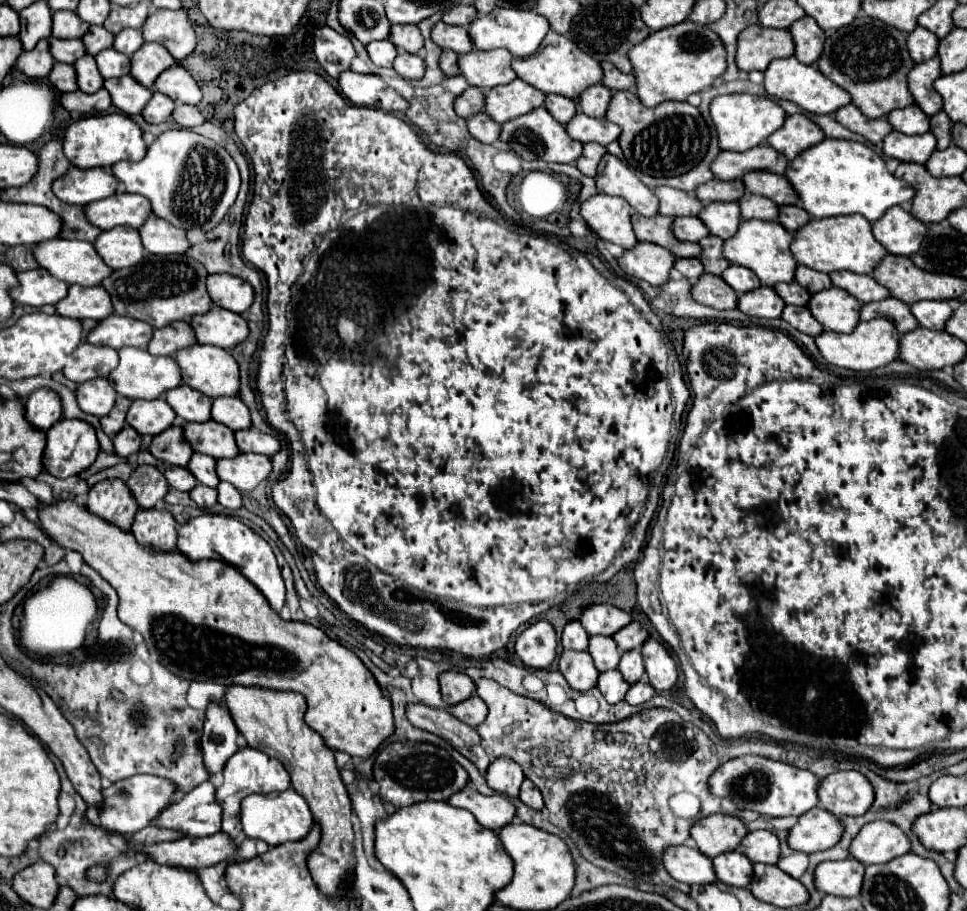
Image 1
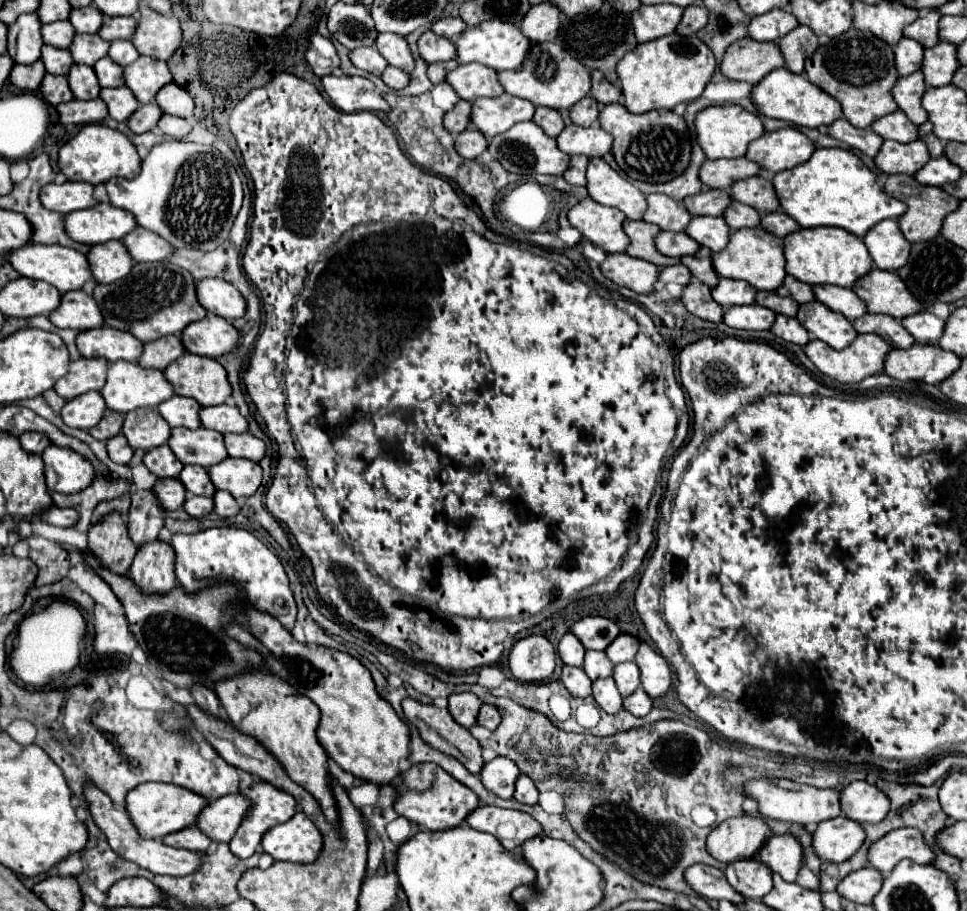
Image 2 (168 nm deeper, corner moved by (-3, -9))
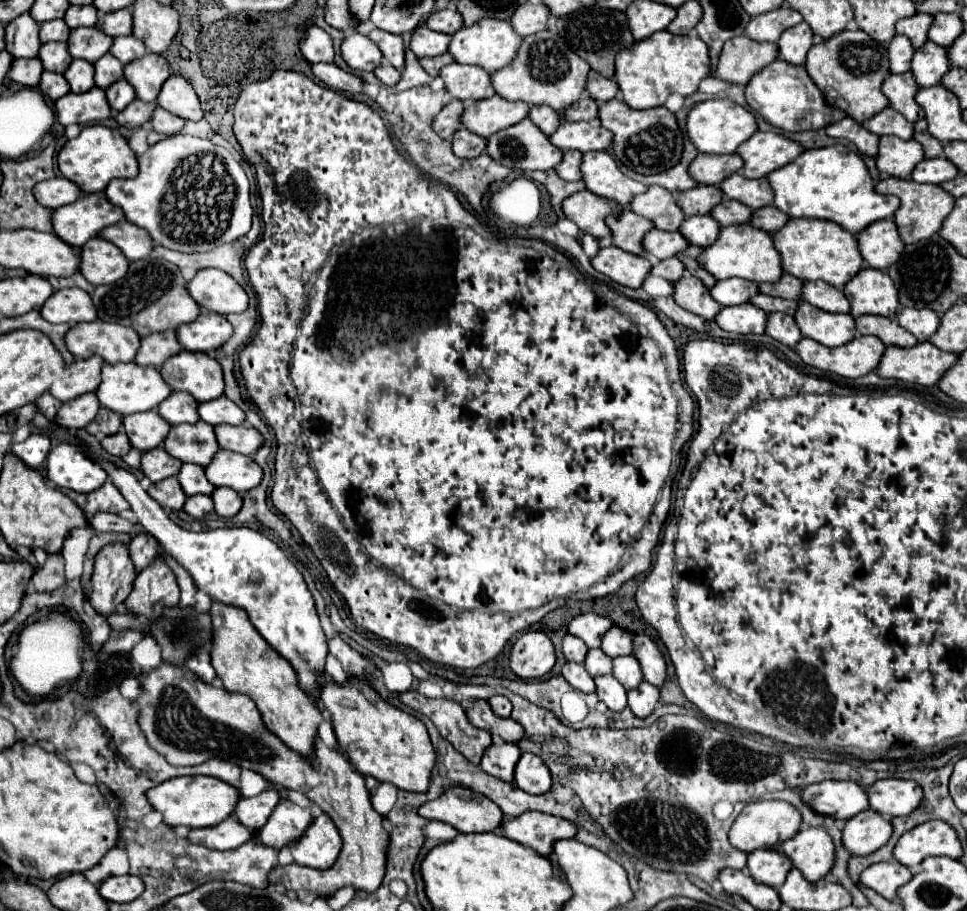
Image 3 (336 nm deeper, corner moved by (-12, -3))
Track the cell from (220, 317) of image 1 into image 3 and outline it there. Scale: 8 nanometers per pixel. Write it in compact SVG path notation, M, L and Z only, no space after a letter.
M203 311L195 321L177 327L177 339L187 351L215 351L233 335L233 325L219 313Z

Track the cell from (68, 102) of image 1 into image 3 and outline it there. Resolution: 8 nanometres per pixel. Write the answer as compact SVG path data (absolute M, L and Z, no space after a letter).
M93 87L87 93L79 93L79 95L67 93L65 97L55 101L55 111L61 125L69 125L69 123L89 125L93 121L101 121L111 115L111 107L101 87Z

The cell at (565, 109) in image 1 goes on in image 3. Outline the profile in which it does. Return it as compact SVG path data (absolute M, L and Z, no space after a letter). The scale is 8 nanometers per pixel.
M535 105L529 111L529 119L545 133L545 135L553 135L557 131L557 127L561 125L561 117L557 111L553 111L549 105Z

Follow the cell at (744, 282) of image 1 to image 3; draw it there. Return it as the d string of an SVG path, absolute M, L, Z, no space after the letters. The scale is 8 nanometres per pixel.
M739 277L717 281L717 285L711 289L713 299L717 303L721 303L723 307L747 303L757 293L759 293L759 285L757 283L747 281L747 279L739 279Z

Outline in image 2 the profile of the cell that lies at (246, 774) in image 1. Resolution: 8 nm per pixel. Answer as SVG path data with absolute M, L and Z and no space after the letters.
M256 781L250 789L240 793L252 799L254 807L238 827L234 839L230 841L230 849L236 857L246 859L256 853L268 829L294 817L296 801L286 791L280 791L266 781Z

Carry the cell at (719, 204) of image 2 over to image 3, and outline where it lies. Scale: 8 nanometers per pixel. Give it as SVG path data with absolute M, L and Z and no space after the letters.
M697 185L677 195L677 203L685 211L687 217L709 213L715 205L721 203L721 199L723 199L723 191L711 185Z

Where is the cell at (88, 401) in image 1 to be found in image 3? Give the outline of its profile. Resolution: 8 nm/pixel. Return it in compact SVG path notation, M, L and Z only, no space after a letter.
M95 393L81 395L69 403L63 403L55 421L65 429L83 429L87 427L99 411L99 399Z

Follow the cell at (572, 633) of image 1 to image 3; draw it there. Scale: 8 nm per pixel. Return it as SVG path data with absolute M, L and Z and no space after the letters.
M565 635L563 639L563 655L567 657L567 661L575 661L575 663L583 663L587 657L589 647L575 635Z

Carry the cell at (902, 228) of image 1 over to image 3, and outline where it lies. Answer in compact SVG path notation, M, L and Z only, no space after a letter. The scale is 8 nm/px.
M883 219L869 225L857 235L857 239L865 263L875 269L887 269L889 265L897 263L901 251L905 249L905 243L893 219Z

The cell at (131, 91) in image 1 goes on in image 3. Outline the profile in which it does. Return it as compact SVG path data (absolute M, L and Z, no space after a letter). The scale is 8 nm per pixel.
M125 79L113 83L105 93L111 109L117 109L117 111L123 111L135 99L135 89Z

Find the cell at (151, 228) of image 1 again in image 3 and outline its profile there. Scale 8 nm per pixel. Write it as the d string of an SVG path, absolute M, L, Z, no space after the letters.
M127 221L107 227L101 233L101 237L111 241L113 245L117 245L129 261L145 259L155 249L155 241L151 239L151 235L145 229L141 229L133 223L127 223Z

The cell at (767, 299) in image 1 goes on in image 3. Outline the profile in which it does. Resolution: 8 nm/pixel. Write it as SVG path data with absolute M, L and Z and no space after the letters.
M745 303L741 307L723 307L715 317L717 325L725 331L733 333L765 333L767 313L753 303Z

